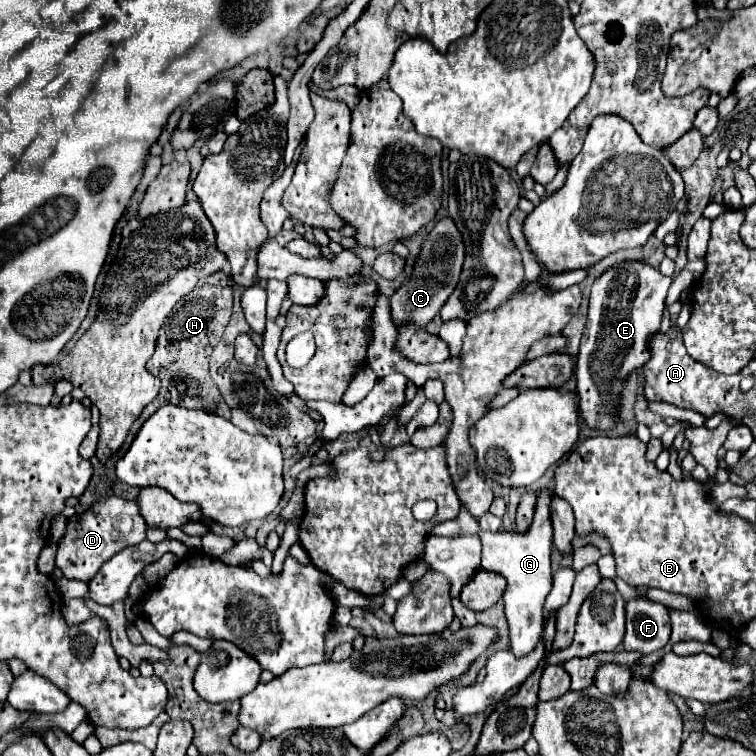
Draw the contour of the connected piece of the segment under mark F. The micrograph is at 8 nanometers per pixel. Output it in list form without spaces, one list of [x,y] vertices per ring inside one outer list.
[[[634,599],[626,603],[626,635],[624,651],[638,651],[642,655],[660,651],[670,639],[668,609],[648,599]]]

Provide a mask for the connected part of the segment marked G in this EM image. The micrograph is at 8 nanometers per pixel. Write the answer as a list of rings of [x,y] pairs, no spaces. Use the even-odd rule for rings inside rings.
[[[540,491],[538,505],[534,513],[534,523],[524,533],[508,531],[478,531],[482,539],[482,569],[494,571],[506,579],[504,609],[510,625],[510,649],[516,657],[524,657],[536,647],[542,635],[542,607],[544,599],[552,589],[552,569],[550,569],[550,547],[552,547],[552,523],[550,523],[550,491]]]

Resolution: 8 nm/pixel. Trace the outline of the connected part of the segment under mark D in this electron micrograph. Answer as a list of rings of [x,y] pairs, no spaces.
[[[106,497],[94,503],[84,515],[74,515],[68,521],[68,531],[60,539],[60,549],[56,555],[56,567],[68,579],[90,581],[98,569],[118,551],[138,545],[146,539],[146,525],[136,509],[134,501],[126,501],[122,497]]]

